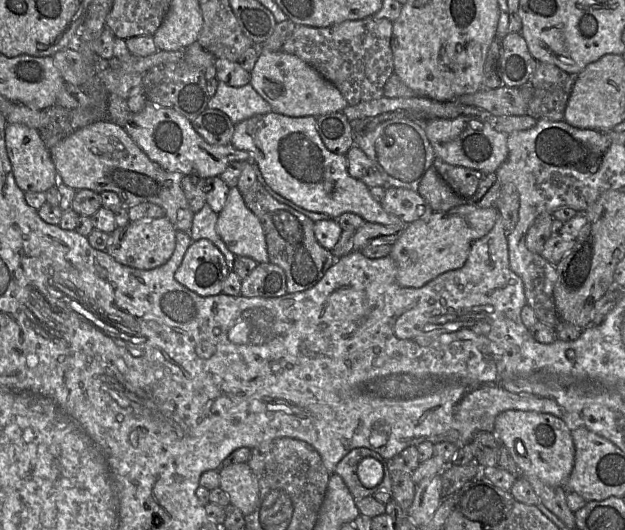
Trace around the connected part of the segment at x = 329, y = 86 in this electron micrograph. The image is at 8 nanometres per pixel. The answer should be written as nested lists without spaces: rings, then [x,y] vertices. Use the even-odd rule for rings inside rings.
[[[261,46],[259,47],[258,59],[250,72],[250,85],[269,103],[272,112],[288,117],[319,117],[333,112],[343,112],[349,105],[331,82],[303,60],[285,52],[262,50]]]

